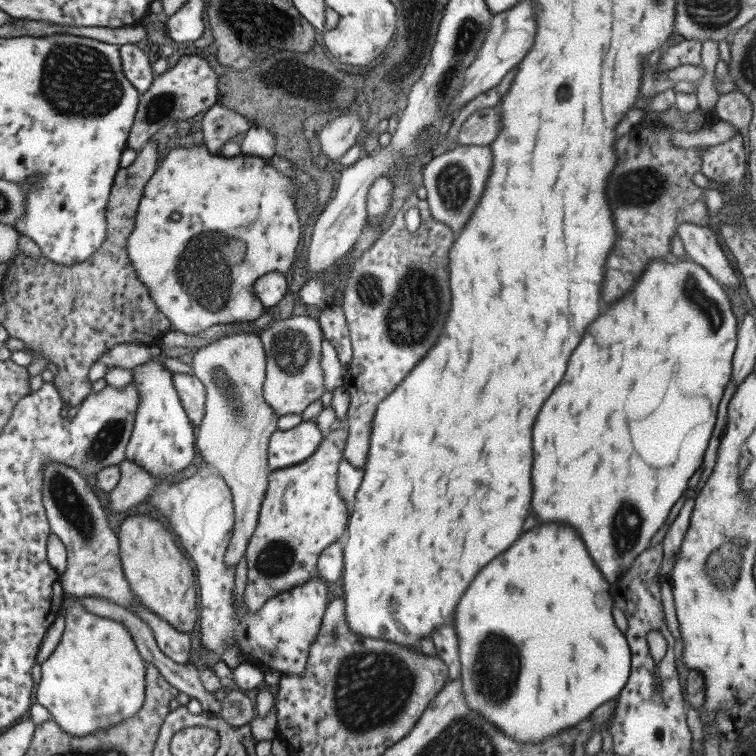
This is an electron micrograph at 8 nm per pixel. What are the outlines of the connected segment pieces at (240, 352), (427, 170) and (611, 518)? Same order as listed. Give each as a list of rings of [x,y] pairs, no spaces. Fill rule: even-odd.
[[[233,333],[201,343],[201,349],[193,352],[192,358],[187,359],[194,376],[203,384],[205,391],[203,417],[195,428],[194,448],[199,462],[213,467],[229,487],[234,523],[223,563],[227,567],[236,568],[239,559],[244,555],[249,537],[254,532],[259,506],[267,488],[267,476],[271,472],[267,467],[267,440],[277,428],[277,413],[265,403],[261,394],[266,366],[264,350],[257,334]]]
[[[461,145],[455,149],[433,157],[422,168],[423,186],[426,190],[426,203],[433,220],[449,226],[455,234],[473,214],[485,183],[492,170],[491,149],[489,145]]]
[[[689,258],[651,259],[647,267],[643,269],[643,273],[639,275],[639,279],[631,285],[629,294],[625,293],[623,298],[613,302],[585,330],[581,342],[577,344],[577,348],[573,350],[573,356],[567,362],[565,378],[561,378],[559,386],[545,400],[545,406],[541,406],[535,418],[531,510],[543,522],[549,522],[549,520],[569,522],[579,532],[589,556],[597,564],[603,579],[610,585],[613,585],[620,575],[627,571],[635,557],[649,546],[650,538],[653,538],[653,534],[668,519],[667,514],[671,506],[679,500],[679,496],[682,496],[687,487],[687,481],[701,466],[705,448],[711,436],[711,430],[713,430],[715,416],[717,416],[717,406],[732,372],[731,358],[733,358],[736,347],[737,328],[735,326],[737,326],[737,320],[731,313],[731,302],[727,298],[727,290],[721,283],[717,283],[703,267]]]

